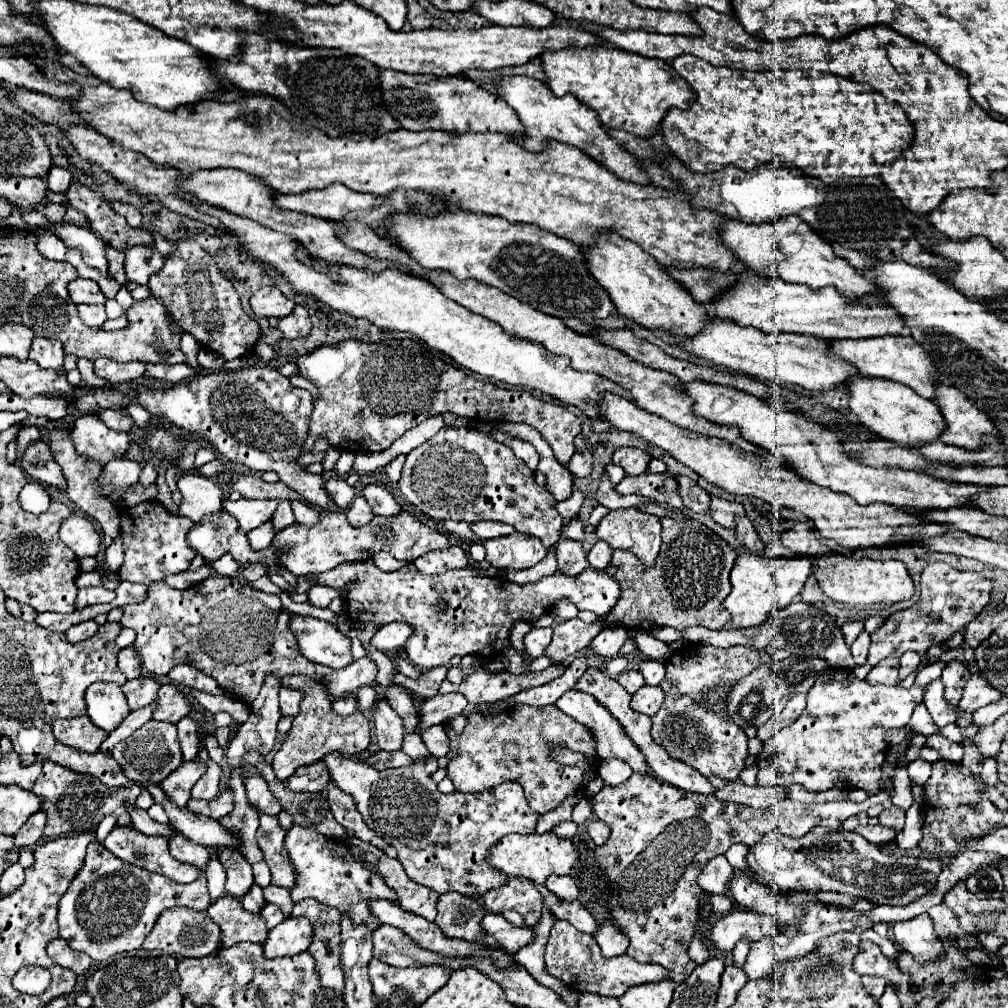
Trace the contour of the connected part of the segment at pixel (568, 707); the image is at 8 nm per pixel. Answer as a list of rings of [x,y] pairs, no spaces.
[[[568,690],[558,702],[556,702],[556,706],[564,712],[564,714],[568,714],[568,716],[572,716],[574,720],[578,720],[580,724],[584,724],[590,732],[592,732],[592,736],[596,738],[596,754],[598,754],[598,758],[602,760],[602,758],[622,758],[622,760],[626,760],[630,766],[632,766],[632,770],[634,772],[646,772],[646,762],[644,762],[644,754],[640,754],[640,750],[638,750],[638,746],[624,734],[624,728],[620,726],[620,722],[616,722],[616,718],[612,718],[612,714],[608,714],[608,710],[604,710],[604,706],[600,706],[590,694],[584,694],[584,692],[576,692],[576,690]]]

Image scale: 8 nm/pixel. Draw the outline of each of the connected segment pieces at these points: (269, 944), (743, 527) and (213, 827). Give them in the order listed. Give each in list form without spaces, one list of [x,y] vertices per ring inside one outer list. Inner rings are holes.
[[[288,918],[270,930],[268,940],[264,944],[264,958],[278,958],[278,956],[296,956],[306,952],[312,944],[314,930],[308,918]]]
[[[746,516],[736,518],[736,536],[738,536],[738,540],[740,540],[750,552],[764,554],[764,544],[762,544],[760,536],[756,534],[752,522],[750,522]]]
[[[142,784],[142,788],[146,788],[152,798],[164,806],[166,814],[170,816],[170,824],[176,826],[186,838],[192,838],[192,842],[202,844],[202,846],[222,846],[222,844],[234,844],[236,842],[236,834],[230,834],[228,830],[224,830],[216,820],[202,816],[202,814],[192,814],[192,810],[188,810],[188,806],[178,808],[174,802],[170,802],[170,798],[164,794],[164,790],[160,790],[160,786],[156,784]]]

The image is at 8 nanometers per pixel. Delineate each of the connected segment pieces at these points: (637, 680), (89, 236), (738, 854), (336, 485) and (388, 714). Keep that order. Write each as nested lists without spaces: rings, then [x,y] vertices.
[[[626,670],[618,676],[618,682],[626,688],[628,694],[634,694],[636,690],[640,690],[644,686],[644,676],[638,670]]]
[[[50,222],[44,230],[52,230],[52,226],[54,226],[54,234],[62,238],[68,248],[76,248],[82,252],[86,264],[104,270],[104,242],[92,230],[68,226],[62,222]]]
[[[734,844],[734,846],[728,848],[728,852],[726,852],[724,856],[726,856],[726,860],[732,864],[732,868],[738,868],[740,872],[750,874],[750,870],[748,870],[748,866],[746,866],[746,852],[748,852],[748,846],[744,846],[744,844]]]
[[[330,478],[326,482],[326,490],[338,508],[348,508],[348,504],[354,500],[354,488],[348,486],[344,478]]]
[[[380,698],[372,706],[372,718],[376,724],[376,740],[380,750],[394,752],[402,748],[402,738],[404,738],[404,728],[400,716],[390,708],[386,698]]]

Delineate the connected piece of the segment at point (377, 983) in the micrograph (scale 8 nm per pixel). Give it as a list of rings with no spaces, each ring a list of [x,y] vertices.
[[[372,958],[370,966],[370,982],[374,986],[374,1000],[390,1000],[398,992],[402,996],[412,996],[416,1006],[420,1006],[426,998],[430,998],[436,990],[440,990],[448,978],[450,970],[442,966],[424,966],[424,968],[394,968],[376,958]]]

